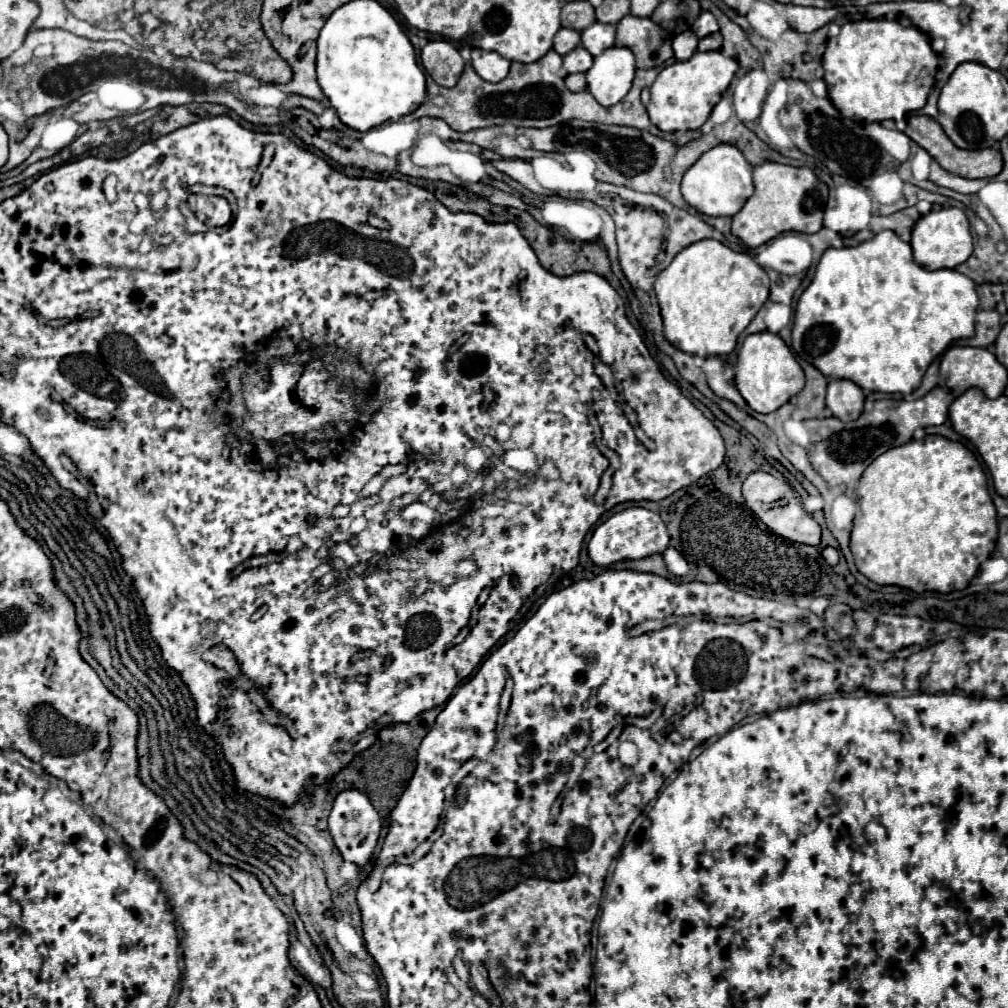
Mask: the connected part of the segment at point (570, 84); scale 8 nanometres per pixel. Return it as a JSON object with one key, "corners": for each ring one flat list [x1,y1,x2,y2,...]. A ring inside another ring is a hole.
{"corners":[[567,74,565,86,567,86,571,92,581,92,581,90,585,90,585,88,587,88,585,74]]}

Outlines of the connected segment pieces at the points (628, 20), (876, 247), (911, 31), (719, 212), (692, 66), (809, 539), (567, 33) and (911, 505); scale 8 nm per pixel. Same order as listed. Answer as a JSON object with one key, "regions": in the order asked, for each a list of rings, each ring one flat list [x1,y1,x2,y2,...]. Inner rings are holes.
{"regions":[[[625,16,617,24,617,42,615,46,627,46,637,58,637,68,655,68,673,56,671,50,673,36,667,34,661,26,655,26,649,18],[669,42,669,48,663,48]],[[883,230,877,236,873,236,867,242,861,242,859,246,853,248,829,248,825,250,825,254,821,256,815,276,811,280,811,284,807,286,807,290,799,296,797,308,795,308,795,322,793,322,793,350,797,352,799,358,807,360,809,364,813,364,817,370,821,370,825,376,829,378,847,378,853,380,857,386,861,386,863,390,875,390,875,392,899,392,899,394,911,394,919,384,921,378,927,370,927,366,939,356,943,354,951,342,959,340,959,338,971,338,975,332,975,310,979,306,979,298,975,294,975,282,971,278,967,278,965,274,959,274,957,270,935,270,929,272,923,266,913,262,913,252,911,246,907,242,903,242,895,232,891,230]],[[868,19,847,22,841,26,839,36,829,38,827,50,823,54,823,80,827,82,827,94,833,106,845,116,863,122,883,122,883,120,905,120,909,112,921,110,927,102,931,86,937,72,937,54,933,52,927,36,915,26,903,26,899,19]],[[719,144,707,150,683,176,681,194,689,206,707,216,735,216,753,194,753,166,731,144]],[[695,52,689,60,663,68,649,88,650,100,645,105,651,124,663,132,701,128,733,80,737,68,739,64,733,58,725,58,721,52]],[[753,472,743,482,743,498,747,506,757,514,757,518,761,518,761,522,765,522,777,536,799,544,809,544,809,546,821,544,821,526,813,520,813,516,809,516,803,510,801,502,795,498,793,488,787,482,765,472]],[[561,28,557,34,555,34,555,40,553,40,553,50,561,56,565,56,567,52,571,52,573,48,577,48,581,42,581,36,577,30,573,28]],[[943,436,911,440,875,458,857,486,859,514,853,520,851,552,855,566,875,584,893,584,913,592,963,590,997,544,997,514,987,492,985,472,971,450]]]}

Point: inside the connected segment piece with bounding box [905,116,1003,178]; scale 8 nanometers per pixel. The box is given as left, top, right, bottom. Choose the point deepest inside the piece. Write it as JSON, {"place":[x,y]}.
{"place":[987,163]}

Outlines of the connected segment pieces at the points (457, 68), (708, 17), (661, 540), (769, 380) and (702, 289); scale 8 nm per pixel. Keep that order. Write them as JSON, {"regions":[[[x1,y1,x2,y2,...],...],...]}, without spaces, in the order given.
{"regions":[[[431,40,421,50,421,64,441,86,455,86,465,66,457,48,447,40]],[[701,12,701,14,699,14,699,18,693,22,691,30,693,30,699,38,705,38,707,34,717,32,717,30,719,30,719,26,717,26,717,20,715,20,715,16,713,16,711,12]],[[633,506,623,512,613,514,609,520,599,524,589,540,587,550,589,550,589,558,597,566,607,568,611,564,617,564,623,560,641,560,641,558,647,558,653,554,663,554,667,546,669,546,669,534,667,534,667,528,665,528,663,520,659,518,659,514,645,510,641,506]],[[759,332,759,334,749,334,741,344,735,368,735,382,741,396,755,412,769,414,781,408,785,402,789,402,791,396,801,392,801,388,805,386,805,376,795,356,777,334]],[[699,240,683,248,673,262,657,276,655,294,661,306,665,338,679,350,695,356,723,356,735,350,739,334,749,326,753,316,769,298,769,276,765,270,743,252,735,252,717,240]]]}

